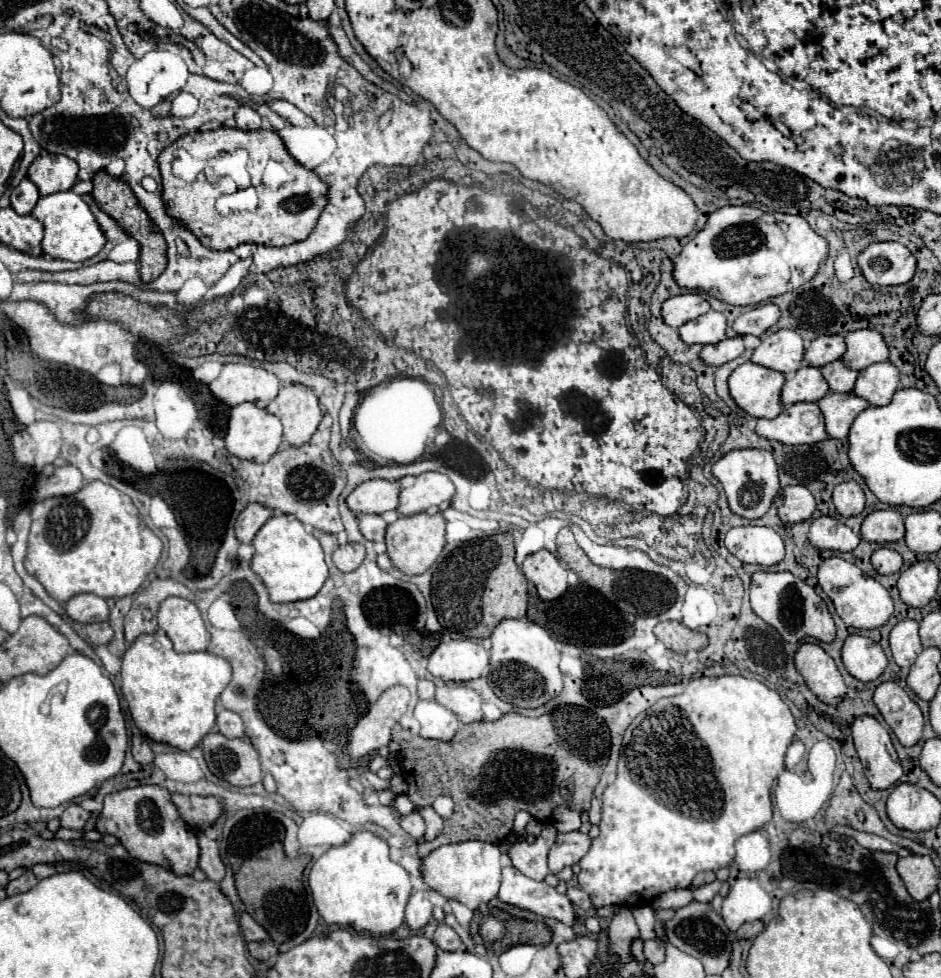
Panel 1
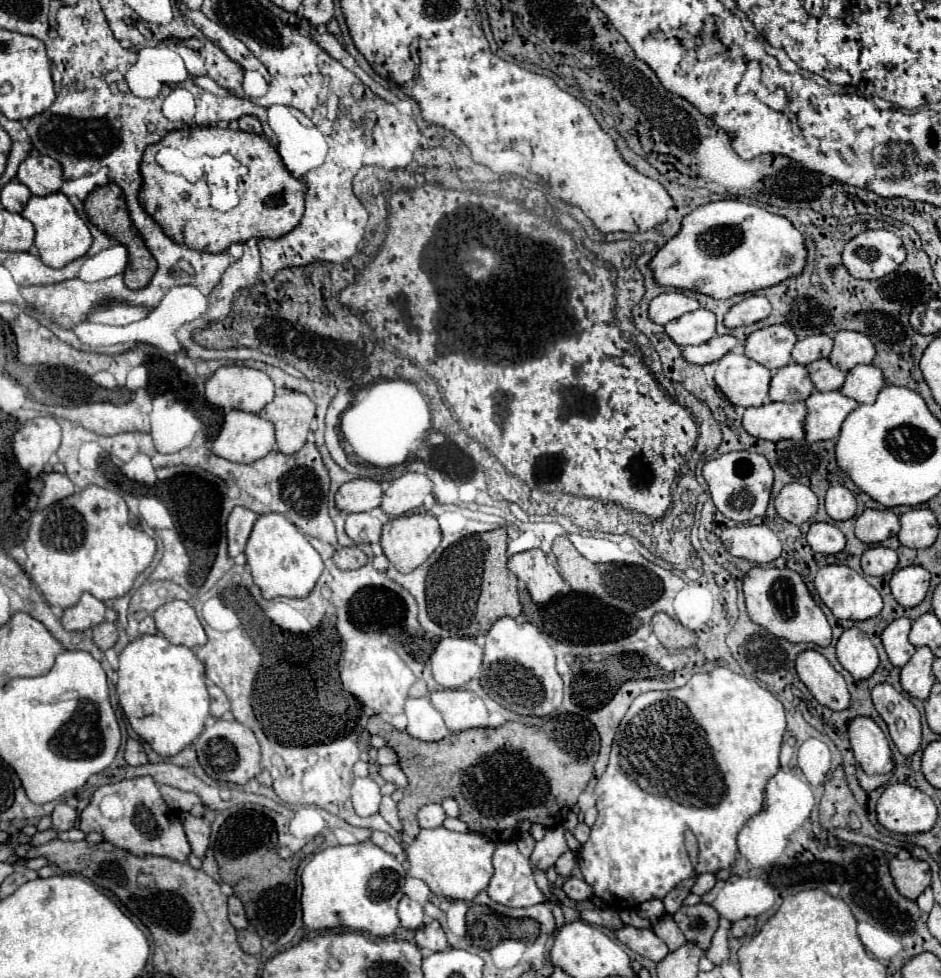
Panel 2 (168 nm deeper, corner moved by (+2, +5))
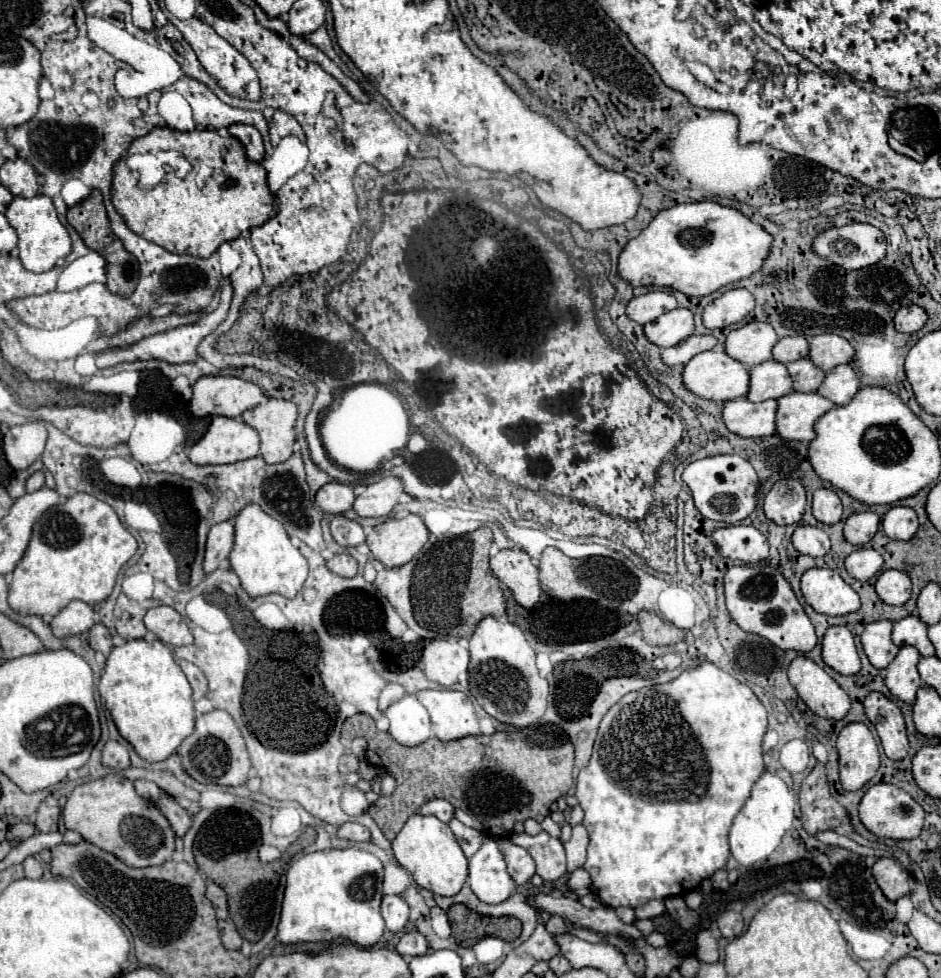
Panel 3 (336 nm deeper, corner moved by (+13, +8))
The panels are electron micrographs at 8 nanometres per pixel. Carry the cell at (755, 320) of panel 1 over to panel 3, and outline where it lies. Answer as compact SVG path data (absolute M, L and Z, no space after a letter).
M738 288L724 292L710 306L706 306L702 320L706 328L714 330L744 320L752 310L754 310L754 296L748 290Z

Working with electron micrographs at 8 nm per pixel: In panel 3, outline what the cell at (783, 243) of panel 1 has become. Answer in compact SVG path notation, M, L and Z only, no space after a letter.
M710 200L686 202L658 212L658 216L650 222L650 226L638 238L626 244L626 248L618 258L618 274L632 286L674 288L678 292L684 292L686 296L708 296L722 286L728 286L758 272L766 256L770 254L772 244L774 236L770 236L760 224L752 222L736 208L722 206Z

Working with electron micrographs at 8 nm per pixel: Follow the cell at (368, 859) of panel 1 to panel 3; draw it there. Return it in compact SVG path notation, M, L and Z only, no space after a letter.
M330 848L308 852L290 864L282 902L282 920L276 938L282 944L348 940L360 946L374 946L384 934L380 914L384 866L360 848Z

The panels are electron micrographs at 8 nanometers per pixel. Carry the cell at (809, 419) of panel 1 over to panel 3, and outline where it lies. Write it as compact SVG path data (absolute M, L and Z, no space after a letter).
M738 398L724 402L722 416L730 432L744 438L758 438L776 434L776 410L776 400L764 400L760 404L754 404L748 398Z

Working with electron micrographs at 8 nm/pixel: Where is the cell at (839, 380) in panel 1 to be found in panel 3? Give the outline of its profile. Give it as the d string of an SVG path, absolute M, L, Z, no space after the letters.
M810 358L790 362L786 368L792 376L794 390L798 390L798 392L816 392L818 386L822 384L824 376L826 376L818 366L812 364Z

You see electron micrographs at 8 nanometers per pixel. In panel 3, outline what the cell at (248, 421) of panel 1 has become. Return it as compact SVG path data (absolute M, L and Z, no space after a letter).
M212 416L208 430L188 448L194 464L230 464L258 456L258 432L238 418Z

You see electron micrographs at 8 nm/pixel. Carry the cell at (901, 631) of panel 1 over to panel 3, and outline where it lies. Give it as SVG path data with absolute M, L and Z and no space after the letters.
M880 620L872 622L862 632L862 646L864 652L874 668L886 668L894 656L898 654L898 646L892 642L892 622Z

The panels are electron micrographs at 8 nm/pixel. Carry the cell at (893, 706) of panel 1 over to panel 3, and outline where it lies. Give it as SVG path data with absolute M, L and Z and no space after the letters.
M870 692L866 696L864 710L868 720L876 726L884 754L892 760L902 760L910 748L902 710L880 692Z

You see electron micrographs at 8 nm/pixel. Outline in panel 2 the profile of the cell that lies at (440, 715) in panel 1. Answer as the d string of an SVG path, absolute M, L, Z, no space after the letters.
M427 697L407 699L405 715L407 733L419 741L441 741L443 737L449 735L449 729L445 727L441 713L435 711Z

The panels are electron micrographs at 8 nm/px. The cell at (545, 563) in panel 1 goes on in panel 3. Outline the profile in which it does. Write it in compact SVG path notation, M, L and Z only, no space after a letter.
M500 550L496 556L490 558L490 570L496 574L500 582L504 582L514 600L524 606L532 608L542 594L538 568L532 564L530 556L524 550Z

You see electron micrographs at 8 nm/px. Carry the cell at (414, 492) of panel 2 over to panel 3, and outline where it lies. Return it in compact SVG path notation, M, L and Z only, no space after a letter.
M398 476L382 478L380 482L368 484L358 490L354 510L358 512L358 516L370 516L370 518L388 516L392 508L398 504L402 492L404 484Z

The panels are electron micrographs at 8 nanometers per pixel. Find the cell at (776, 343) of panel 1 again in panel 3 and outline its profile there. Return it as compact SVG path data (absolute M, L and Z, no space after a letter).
M750 322L728 334L726 352L746 368L754 368L772 358L772 348L776 342L778 334L770 328L770 324Z

